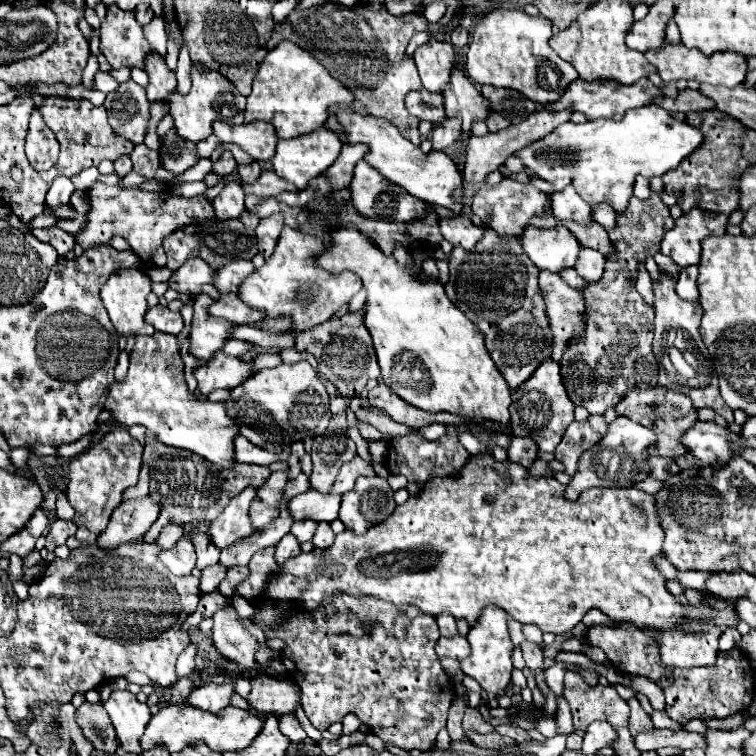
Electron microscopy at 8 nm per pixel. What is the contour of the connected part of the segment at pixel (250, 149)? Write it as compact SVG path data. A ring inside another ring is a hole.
M215 122L213 134L219 136L223 142L233 142L241 146L247 154L251 154L257 162L267 162L275 154L277 134L269 122L251 122L251 124L227 124Z

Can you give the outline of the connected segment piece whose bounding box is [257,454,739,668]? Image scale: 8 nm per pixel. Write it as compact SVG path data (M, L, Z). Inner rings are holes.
M471 456L469 458L469 466L465 466L465 470L461 470L461 478L437 478L437 482L429 482L429 486L425 486L425 490L419 492L417 498L409 498L403 506L397 506L395 512L381 522L381 526L373 526L373 530L367 530L363 536L353 534L351 530L345 530L337 536L335 544L327 550L313 550L309 554L301 554L297 558L291 558L289 562L285 562L285 566L281 566L281 572L275 574L271 578L271 600L265 606L259 606L259 614L257 614L257 624L263 626L279 626L279 618L287 618L287 606L289 598L301 598L301 608L305 610L315 610L319 608L319 602L323 600L323 596L333 596L333 594L351 594L357 598L381 598L385 602L391 604L413 604L421 610L425 610L427 614L439 614L441 610L449 610L455 618L467 618L469 624L473 624L479 618L479 612L487 606L487 604L495 604L499 608L503 608L511 618L515 618L521 624L535 624L539 626L543 632L553 632L553 634L561 634L567 630L573 630L581 618L585 616L587 610L591 608L599 608L603 614L607 614L611 620L615 622L631 622L635 628L639 630L655 630L657 638L655 644L659 646L659 654L661 654L661 664L663 666L677 666L677 668L693 668L693 666L711 666L717 660L719 654L719 636L723 634L725 628L735 628L739 624L739 618L735 614L735 604L729 600L723 600L719 596L705 596L703 604L707 608L715 608L715 610L727 610L727 614L711 614L705 618L693 618L687 612L687 604L679 602L673 594L669 594L669 590L665 588L667 578L657 570L655 566L655 558L663 554L661 548L663 542L663 532L661 532L661 518L657 514L657 506L655 506L655 498L651 494L645 494L637 488L625 488L625 490L617 490L617 488L593 488L593 490L585 490L585 494L581 494L581 498L577 502L571 502L565 498L565 486L559 484L555 478L535 478L529 474L527 468L517 466L515 462L497 462L493 456ZM427 548L433 548L431 554L433 556L429 562L415 562L415 552L427 552ZM697 620L701 624L701 628L693 634L687 624Z

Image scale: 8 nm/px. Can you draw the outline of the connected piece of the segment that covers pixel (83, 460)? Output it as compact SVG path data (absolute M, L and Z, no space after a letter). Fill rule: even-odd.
M117 426L101 442L89 446L85 452L77 454L69 462L65 496L75 508L75 524L85 526L89 532L101 534L107 528L111 512L121 504L123 492L137 484L141 470L143 446L127 432L127 428Z

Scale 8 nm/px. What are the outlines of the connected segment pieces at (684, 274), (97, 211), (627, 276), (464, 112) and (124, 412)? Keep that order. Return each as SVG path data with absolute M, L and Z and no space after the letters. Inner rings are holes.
M689 266L681 270L679 280L677 280L677 294L687 300L687 302L697 302L699 300L699 290L697 290L697 266Z
M93 184L89 190L91 196L91 210L89 210L89 222L81 234L77 234L77 244L83 248L107 244L113 236L123 236L129 246L139 254L139 258L153 266L165 266L167 256L163 250L163 238L171 232L191 226L193 222L205 222L215 220L213 206L201 196L201 198L177 198L169 192L141 192L137 186L133 188L117 188L117 186L105 186L105 184Z
M653 192L649 200L633 196L629 210L617 218L617 226L609 232L617 254L607 260L603 278L583 290L587 302L587 330L581 342L569 346L565 352L561 360L561 376L571 402L587 408L591 414L605 414L607 408L619 404L631 390L657 386L657 360L651 350L653 308L641 298L629 280L637 276L637 260L645 262L647 256L655 256L665 232L673 226L675 220L659 194Z
M453 68L451 80L441 94L445 102L445 114L449 118L459 116L463 120L463 132L469 132L471 122L485 120L491 112L489 100L483 98L477 86L459 68Z
M155 332L153 336L137 336L131 352L131 366L125 382L115 382L109 388L105 410L123 426L143 424L147 430L159 434L159 442L173 448L189 450L213 466L231 470L235 458L235 438L239 434L237 422L227 414L225 402L197 402L195 394L185 384L185 364L179 354L177 338Z

